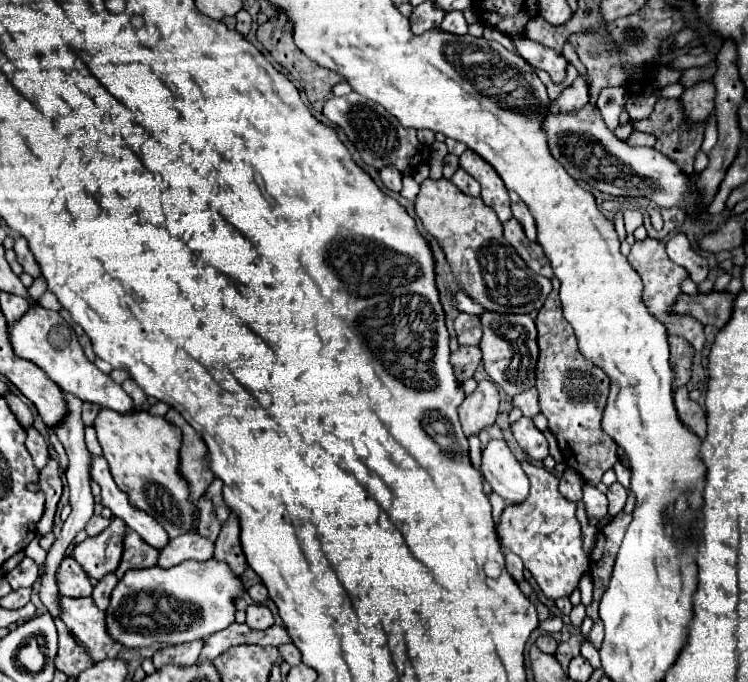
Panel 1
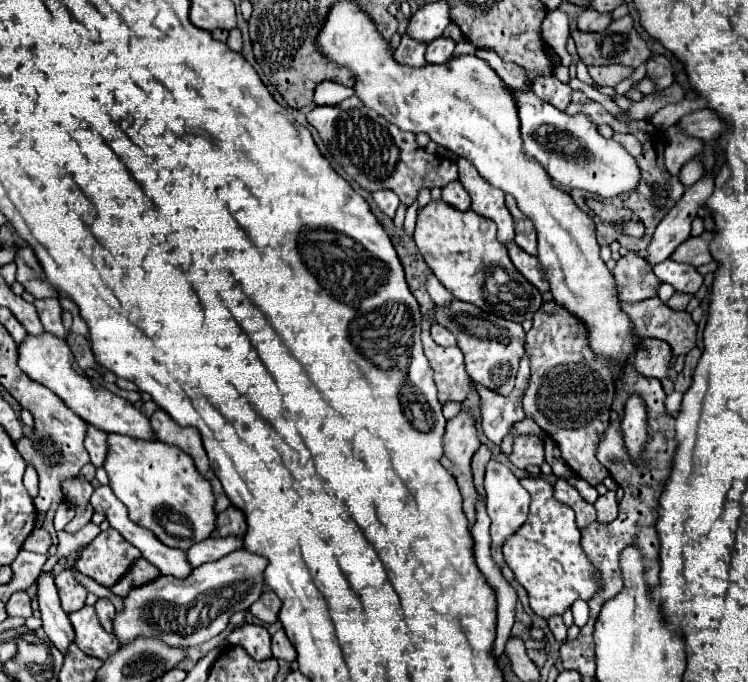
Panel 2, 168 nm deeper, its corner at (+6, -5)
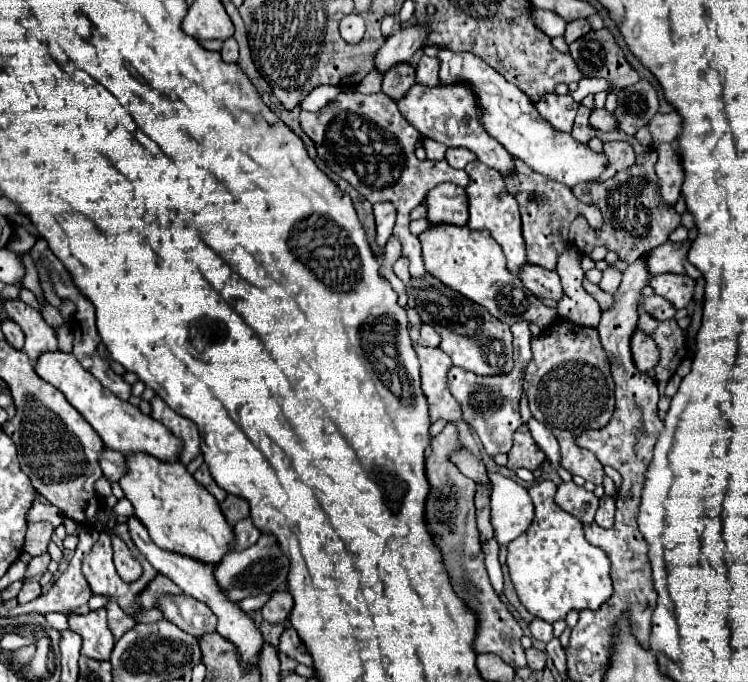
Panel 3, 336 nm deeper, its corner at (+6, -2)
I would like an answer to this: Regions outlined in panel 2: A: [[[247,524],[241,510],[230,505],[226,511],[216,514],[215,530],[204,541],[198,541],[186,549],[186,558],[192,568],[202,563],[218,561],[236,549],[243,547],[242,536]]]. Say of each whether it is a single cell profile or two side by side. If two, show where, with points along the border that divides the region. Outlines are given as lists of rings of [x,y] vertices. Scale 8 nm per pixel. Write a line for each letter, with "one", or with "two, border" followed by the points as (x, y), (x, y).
A: two, border (241, 537), (230, 535), (210, 538)

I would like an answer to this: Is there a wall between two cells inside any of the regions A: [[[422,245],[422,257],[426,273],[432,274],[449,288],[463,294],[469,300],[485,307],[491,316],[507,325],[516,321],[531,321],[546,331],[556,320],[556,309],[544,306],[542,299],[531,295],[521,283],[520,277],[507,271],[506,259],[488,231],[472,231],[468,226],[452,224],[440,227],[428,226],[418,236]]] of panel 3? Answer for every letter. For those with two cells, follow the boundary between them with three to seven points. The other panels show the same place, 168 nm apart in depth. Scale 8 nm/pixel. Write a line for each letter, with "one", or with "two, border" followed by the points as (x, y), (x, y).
A: one

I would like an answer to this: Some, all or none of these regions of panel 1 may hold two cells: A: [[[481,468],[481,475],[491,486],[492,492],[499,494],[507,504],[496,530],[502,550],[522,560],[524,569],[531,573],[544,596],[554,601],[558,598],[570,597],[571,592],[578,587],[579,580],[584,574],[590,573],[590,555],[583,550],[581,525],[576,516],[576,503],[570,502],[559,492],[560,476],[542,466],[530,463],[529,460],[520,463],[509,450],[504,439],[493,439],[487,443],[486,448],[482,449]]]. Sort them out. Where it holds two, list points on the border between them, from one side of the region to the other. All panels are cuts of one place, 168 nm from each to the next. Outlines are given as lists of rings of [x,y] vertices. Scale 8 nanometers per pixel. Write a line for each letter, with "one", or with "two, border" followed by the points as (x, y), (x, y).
A: two, border (522, 463), (522, 469), (529, 481), (529, 493), (523, 501), (507, 504)

